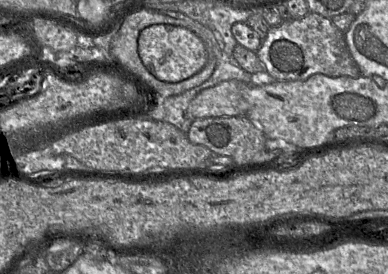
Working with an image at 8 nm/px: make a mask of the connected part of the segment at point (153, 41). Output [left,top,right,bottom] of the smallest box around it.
[138,24,207,83]

